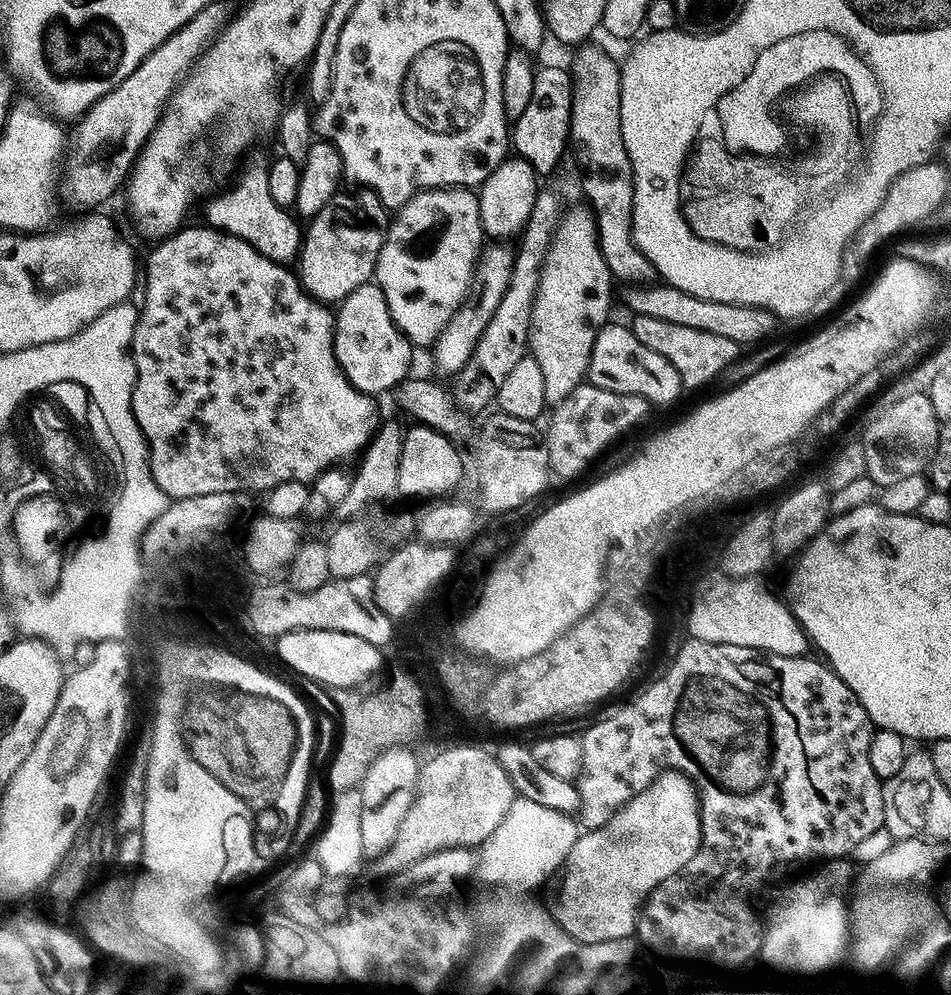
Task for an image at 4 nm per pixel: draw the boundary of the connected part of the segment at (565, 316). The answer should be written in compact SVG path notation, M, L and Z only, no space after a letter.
M571 205L560 220L548 248L535 302L532 303L529 351L546 379L549 402L566 403L585 381L594 338L611 317L612 284L614 277L603 258L591 207Z

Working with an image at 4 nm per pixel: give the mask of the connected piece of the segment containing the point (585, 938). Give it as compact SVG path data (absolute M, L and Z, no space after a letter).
M661 772L641 792L620 805L601 828L581 831L574 846L570 846L570 854L564 860L562 869L564 885L560 888L565 928L588 946L610 938L632 936L640 913L655 897L652 895L667 880L675 881L687 869L699 849L700 801L696 799L696 788L681 772Z

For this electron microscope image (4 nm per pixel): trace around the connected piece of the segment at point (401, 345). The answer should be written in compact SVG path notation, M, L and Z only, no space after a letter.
M374 282L364 284L339 301L334 312L336 321L336 361L341 372L359 392L380 398L383 392L391 393L396 384L409 375L414 346L400 335L388 309L382 290Z

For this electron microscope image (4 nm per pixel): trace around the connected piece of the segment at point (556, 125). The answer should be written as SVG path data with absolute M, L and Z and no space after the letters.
M556 64L537 67L535 74L530 102L511 125L510 144L515 155L530 162L537 174L550 174L565 159L564 147L568 148L570 144L573 80L567 67L559 68Z

